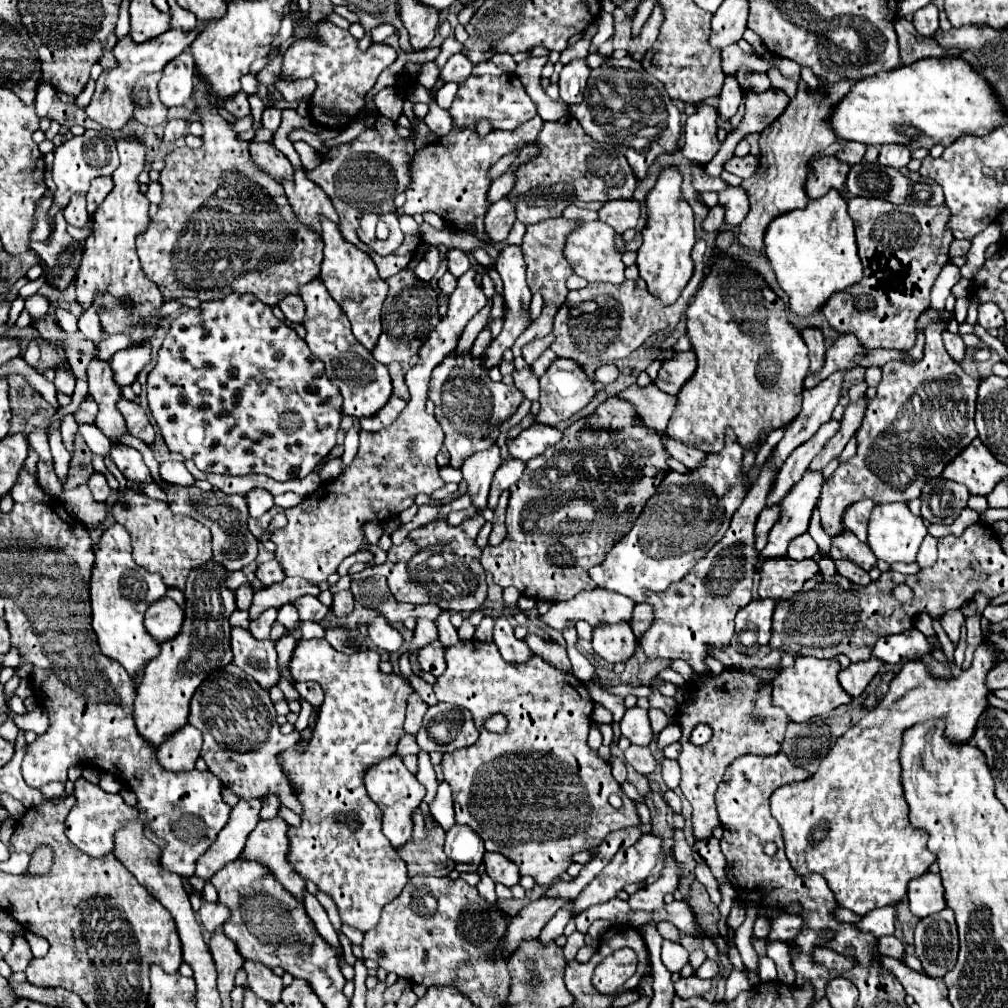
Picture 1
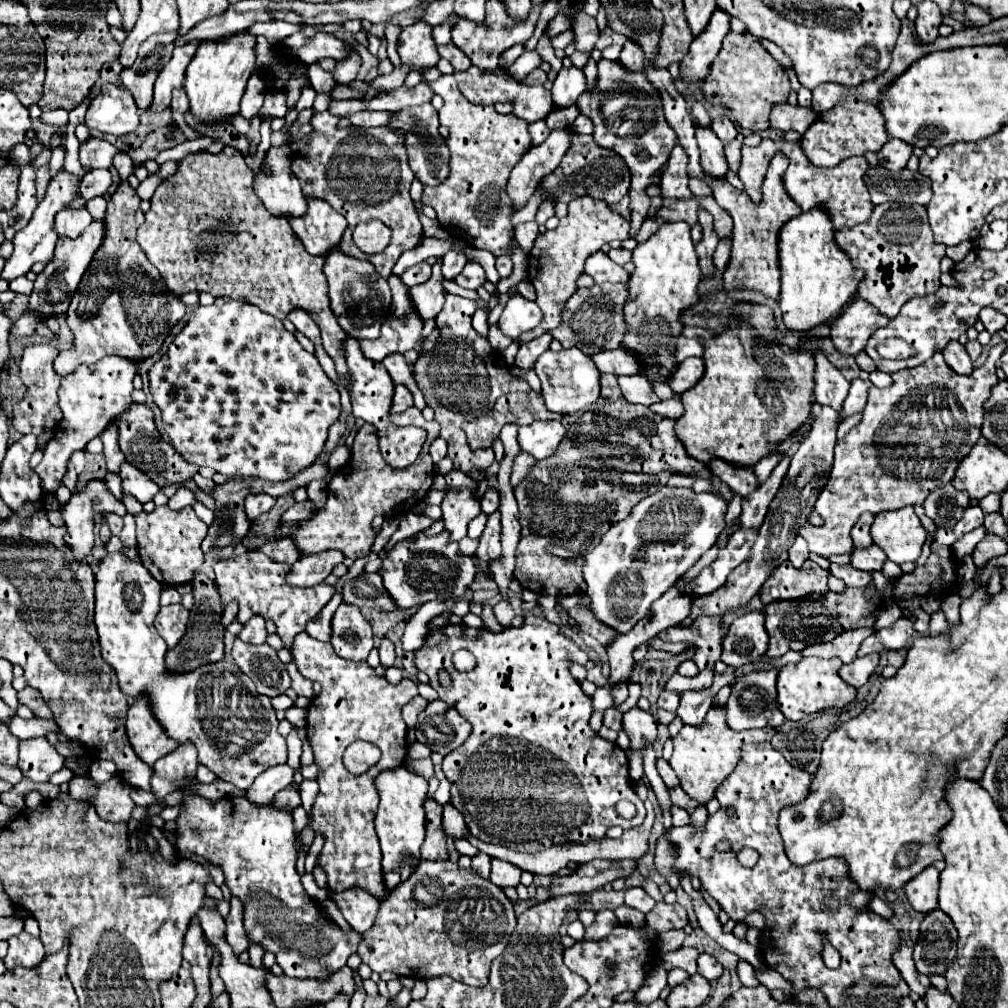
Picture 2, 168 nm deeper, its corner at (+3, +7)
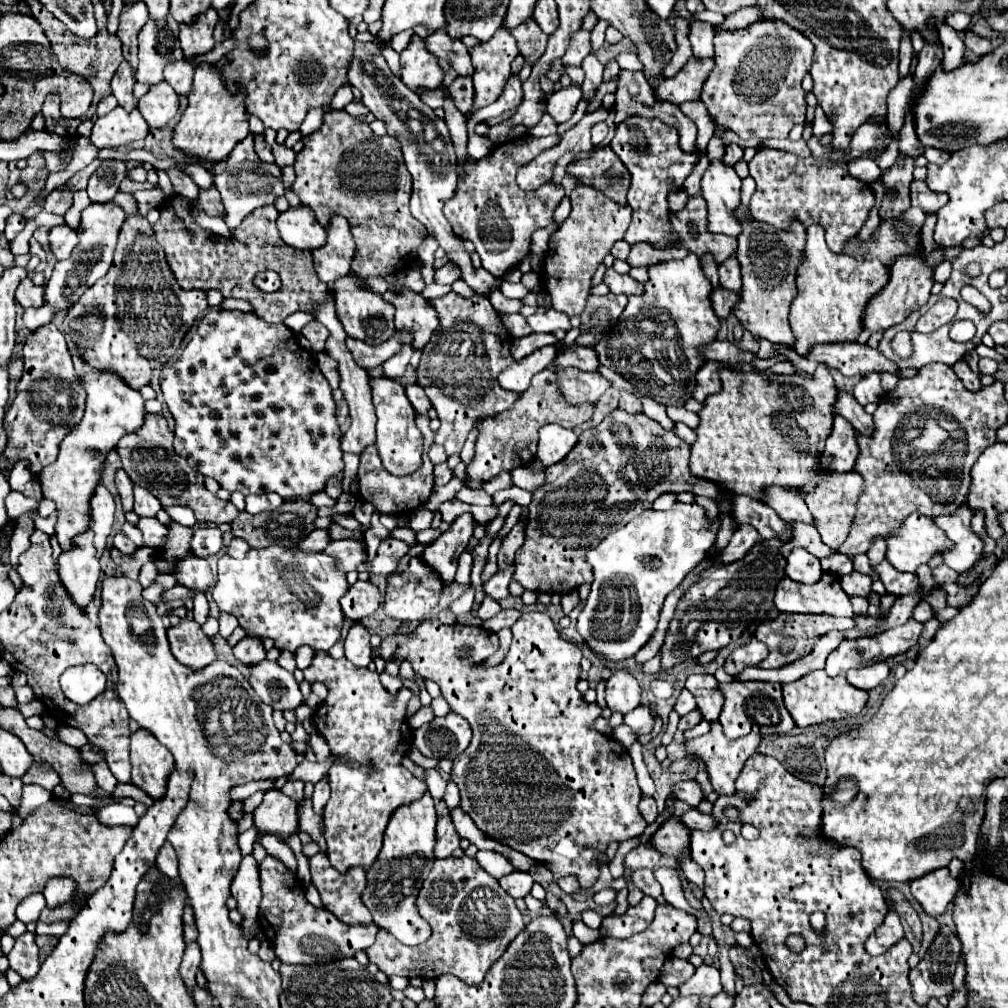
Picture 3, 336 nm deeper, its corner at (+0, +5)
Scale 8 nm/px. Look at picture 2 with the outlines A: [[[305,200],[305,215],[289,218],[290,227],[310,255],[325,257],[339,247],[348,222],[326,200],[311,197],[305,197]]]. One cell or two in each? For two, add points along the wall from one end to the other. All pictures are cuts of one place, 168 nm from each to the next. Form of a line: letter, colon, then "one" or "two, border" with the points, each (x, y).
A: one

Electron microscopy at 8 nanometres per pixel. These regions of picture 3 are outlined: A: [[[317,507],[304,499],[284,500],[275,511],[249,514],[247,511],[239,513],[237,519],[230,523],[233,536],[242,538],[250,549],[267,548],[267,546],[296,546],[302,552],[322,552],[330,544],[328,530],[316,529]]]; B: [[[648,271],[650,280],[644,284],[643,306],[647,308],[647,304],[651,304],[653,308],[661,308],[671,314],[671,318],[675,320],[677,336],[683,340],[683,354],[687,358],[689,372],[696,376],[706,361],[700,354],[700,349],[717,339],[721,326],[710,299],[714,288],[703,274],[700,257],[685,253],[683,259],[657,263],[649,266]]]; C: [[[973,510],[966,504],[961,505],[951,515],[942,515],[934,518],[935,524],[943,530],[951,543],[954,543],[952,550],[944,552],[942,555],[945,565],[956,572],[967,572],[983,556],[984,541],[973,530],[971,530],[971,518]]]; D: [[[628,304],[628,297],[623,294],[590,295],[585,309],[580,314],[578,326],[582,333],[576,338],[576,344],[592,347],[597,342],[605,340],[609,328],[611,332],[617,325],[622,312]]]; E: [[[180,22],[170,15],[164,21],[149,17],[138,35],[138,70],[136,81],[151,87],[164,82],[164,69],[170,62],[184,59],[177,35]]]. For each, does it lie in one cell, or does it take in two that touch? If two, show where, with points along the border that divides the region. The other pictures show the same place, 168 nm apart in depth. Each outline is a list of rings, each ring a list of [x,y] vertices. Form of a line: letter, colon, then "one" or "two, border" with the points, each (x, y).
A: two, border (315, 529), (305, 536), (295, 545)
B: one
C: one
D: one
E: one

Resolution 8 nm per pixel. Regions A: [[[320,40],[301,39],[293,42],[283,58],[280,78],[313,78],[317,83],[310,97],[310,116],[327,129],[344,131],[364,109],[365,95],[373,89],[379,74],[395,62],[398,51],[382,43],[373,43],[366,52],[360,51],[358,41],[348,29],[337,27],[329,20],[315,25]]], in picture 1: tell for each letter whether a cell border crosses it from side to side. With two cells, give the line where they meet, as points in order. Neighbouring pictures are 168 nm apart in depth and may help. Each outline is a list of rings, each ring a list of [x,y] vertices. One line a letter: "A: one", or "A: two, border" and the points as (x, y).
A: one

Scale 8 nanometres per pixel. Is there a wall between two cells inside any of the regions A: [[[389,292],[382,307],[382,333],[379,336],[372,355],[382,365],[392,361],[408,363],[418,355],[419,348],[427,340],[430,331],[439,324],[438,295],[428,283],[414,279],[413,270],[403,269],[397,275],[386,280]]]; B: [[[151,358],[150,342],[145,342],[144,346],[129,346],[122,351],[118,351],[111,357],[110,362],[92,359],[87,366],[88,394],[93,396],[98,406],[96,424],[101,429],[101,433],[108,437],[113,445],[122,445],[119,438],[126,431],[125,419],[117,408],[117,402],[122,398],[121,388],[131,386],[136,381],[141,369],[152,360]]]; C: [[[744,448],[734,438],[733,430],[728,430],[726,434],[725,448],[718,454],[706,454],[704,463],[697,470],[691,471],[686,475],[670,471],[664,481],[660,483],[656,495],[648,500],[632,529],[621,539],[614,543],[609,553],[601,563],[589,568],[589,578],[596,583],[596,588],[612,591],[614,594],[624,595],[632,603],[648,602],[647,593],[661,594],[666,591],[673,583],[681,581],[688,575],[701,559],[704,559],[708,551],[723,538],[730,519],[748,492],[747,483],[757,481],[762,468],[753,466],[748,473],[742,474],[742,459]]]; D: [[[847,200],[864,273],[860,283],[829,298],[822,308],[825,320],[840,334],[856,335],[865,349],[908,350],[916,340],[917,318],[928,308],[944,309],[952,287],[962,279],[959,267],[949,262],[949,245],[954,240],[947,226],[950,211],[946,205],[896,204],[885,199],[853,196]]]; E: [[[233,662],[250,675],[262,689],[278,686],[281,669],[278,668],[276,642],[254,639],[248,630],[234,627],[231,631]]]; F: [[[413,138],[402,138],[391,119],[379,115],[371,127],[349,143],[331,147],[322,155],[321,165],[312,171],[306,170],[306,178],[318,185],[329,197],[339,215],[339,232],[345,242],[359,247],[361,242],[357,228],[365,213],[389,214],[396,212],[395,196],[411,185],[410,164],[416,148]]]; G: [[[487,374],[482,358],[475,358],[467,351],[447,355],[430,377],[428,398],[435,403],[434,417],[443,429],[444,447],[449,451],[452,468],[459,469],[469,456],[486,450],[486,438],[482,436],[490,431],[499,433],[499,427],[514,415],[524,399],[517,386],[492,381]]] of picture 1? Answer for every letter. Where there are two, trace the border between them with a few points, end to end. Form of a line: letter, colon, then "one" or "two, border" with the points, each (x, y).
A: one
B: two, border (110, 362), (109, 369), (113, 382), (120, 389)
C: one
D: two, border (948, 261), (939, 271), (931, 287), (929, 293), (930, 307)
E: one
F: one
G: one

